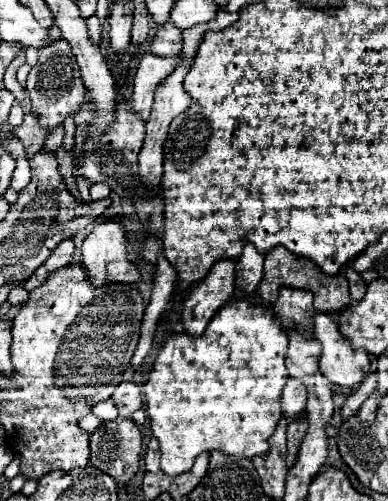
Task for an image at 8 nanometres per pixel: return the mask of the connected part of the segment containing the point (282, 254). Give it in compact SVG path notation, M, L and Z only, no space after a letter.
M284 245L274 247L266 253L266 261L264 261L264 277L258 285L258 295L266 301L266 303L274 303L278 299L278 287L286 285L286 287L294 287L294 289L308 289L314 293L314 307L316 311L340 311L346 309L350 305L350 291L348 291L348 281L342 275L326 275L320 271L320 267L316 263L312 263L306 257L300 257L292 251L288 251Z

